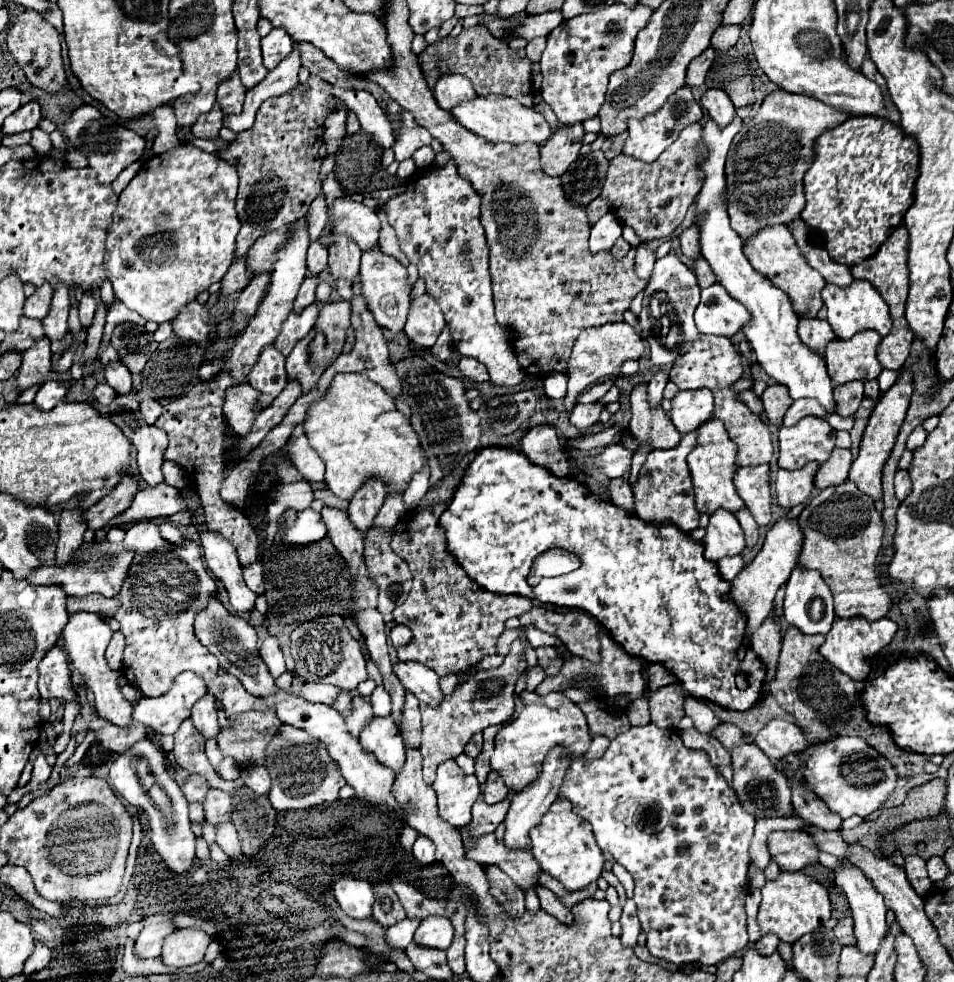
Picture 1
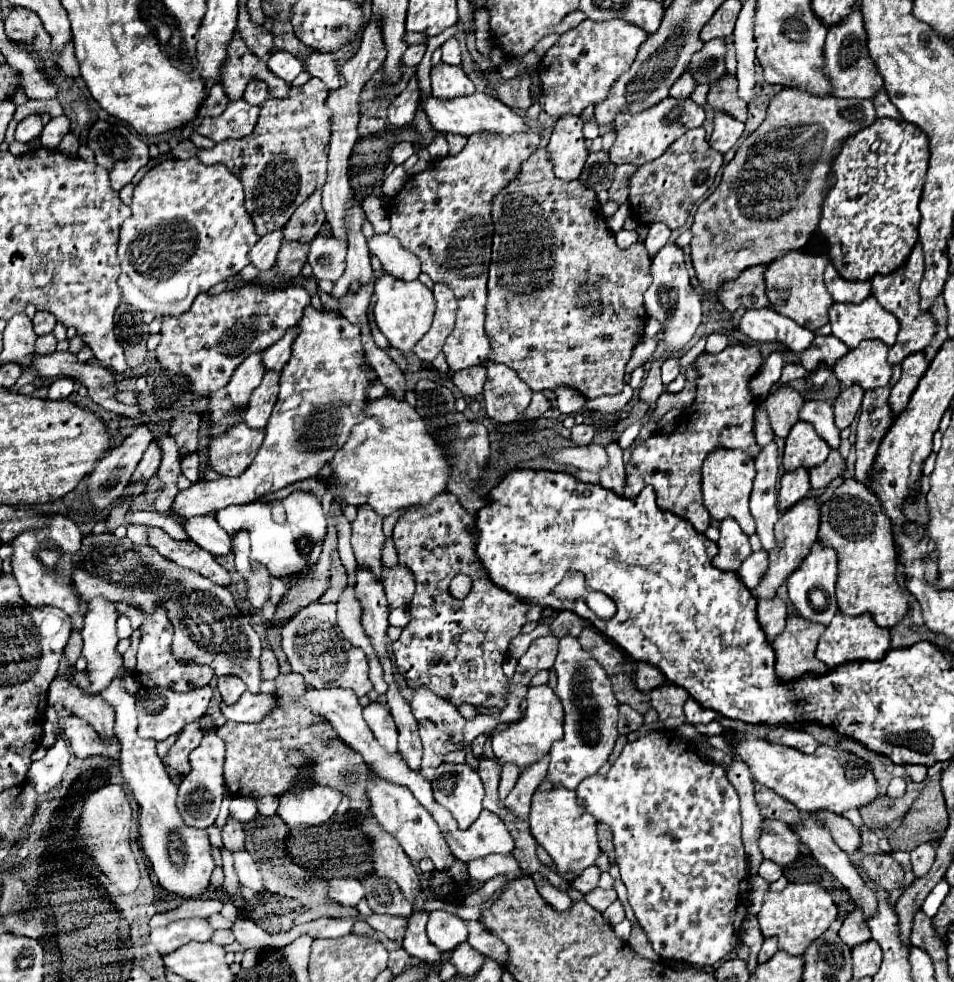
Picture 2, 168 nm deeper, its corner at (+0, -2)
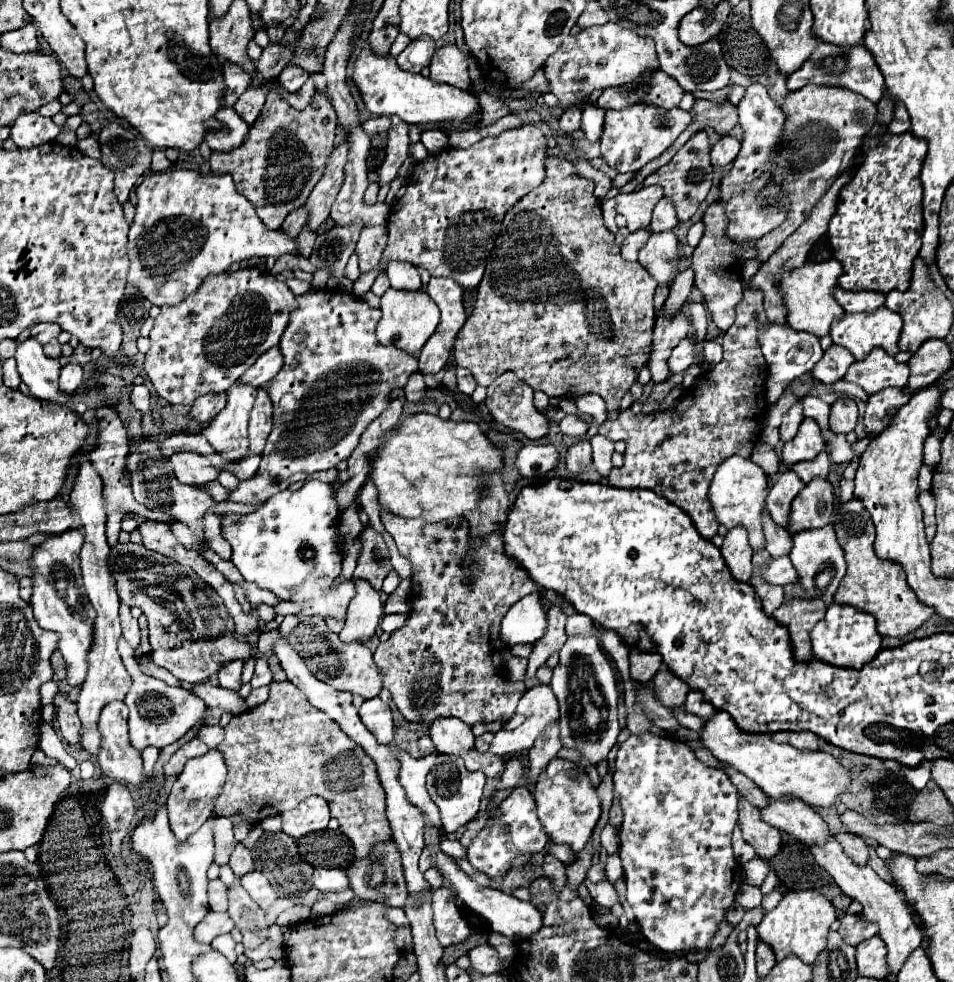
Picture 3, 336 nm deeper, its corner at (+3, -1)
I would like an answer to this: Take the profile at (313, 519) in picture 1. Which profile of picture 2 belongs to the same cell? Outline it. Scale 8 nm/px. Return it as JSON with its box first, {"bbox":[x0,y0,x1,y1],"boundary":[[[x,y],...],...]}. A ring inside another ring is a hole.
{"bbox":[216,492,328,578],"boundary":[[[292,492],[278,502],[232,504],[218,510],[216,520],[228,534],[248,530],[252,540],[252,562],[266,566],[268,572],[278,578],[286,578],[304,570],[308,564],[318,562],[328,524],[320,502],[308,492]]]}

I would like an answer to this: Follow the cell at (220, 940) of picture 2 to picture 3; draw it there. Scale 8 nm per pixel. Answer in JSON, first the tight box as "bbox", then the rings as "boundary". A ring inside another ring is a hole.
{"bbox":[211,935,237,965],"boundary":[[[221,935],[211,945],[213,945],[213,949],[221,951],[231,964],[234,965],[237,962],[237,954],[235,952],[236,943],[233,941],[231,935]]]}

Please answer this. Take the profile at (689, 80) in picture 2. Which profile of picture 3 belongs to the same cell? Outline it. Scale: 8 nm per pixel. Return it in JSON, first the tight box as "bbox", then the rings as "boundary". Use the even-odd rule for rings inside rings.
{"bbox":[641,71,683,109],"boundary":[[[657,71],[649,79],[649,91],[643,95],[641,101],[645,105],[673,109],[679,105],[681,97],[683,97],[683,89],[677,85],[677,81],[673,81],[673,77],[669,77],[667,73]]]}

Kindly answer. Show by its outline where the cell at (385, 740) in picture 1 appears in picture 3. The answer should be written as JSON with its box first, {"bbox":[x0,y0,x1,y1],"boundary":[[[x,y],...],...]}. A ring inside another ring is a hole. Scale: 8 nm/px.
{"bbox":[359,697,393,745],"boundary":[[[379,697],[367,699],[359,707],[359,717],[363,725],[381,741],[383,745],[389,745],[393,741],[393,717],[387,703],[383,703]]]}

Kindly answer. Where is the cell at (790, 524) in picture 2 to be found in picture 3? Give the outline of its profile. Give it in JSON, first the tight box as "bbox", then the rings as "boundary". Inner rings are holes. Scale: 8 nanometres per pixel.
{"bbox":[787,479,835,533],"boundary":[[[827,479],[809,481],[793,499],[791,521],[787,529],[789,533],[797,533],[805,529],[823,527],[825,523],[829,523],[833,511],[835,511],[835,495],[831,483]]]}

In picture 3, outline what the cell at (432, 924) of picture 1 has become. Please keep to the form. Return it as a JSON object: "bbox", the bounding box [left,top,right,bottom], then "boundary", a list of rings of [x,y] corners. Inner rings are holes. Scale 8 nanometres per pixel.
{"bbox":[433,887,471,947],"boundary":[[[441,887],[433,891],[433,925],[437,929],[437,939],[443,947],[461,943],[471,933],[467,921],[461,917],[455,897],[457,895],[453,889]]]}

